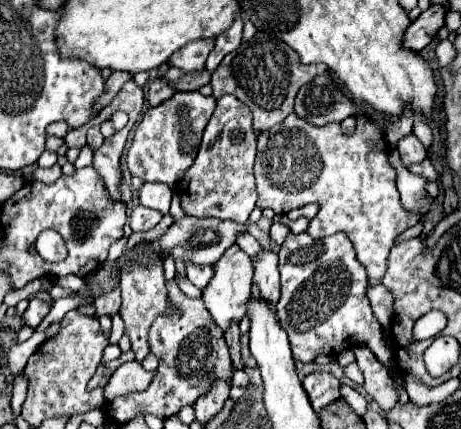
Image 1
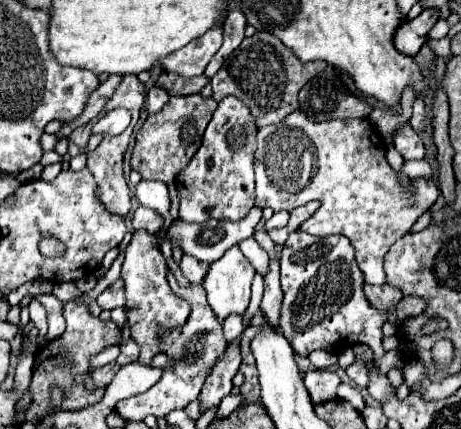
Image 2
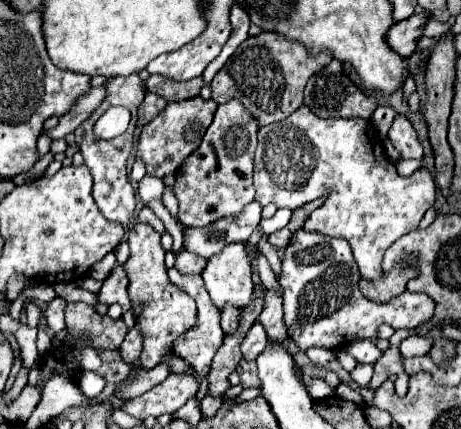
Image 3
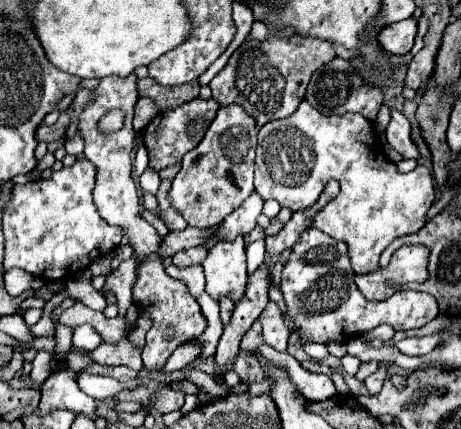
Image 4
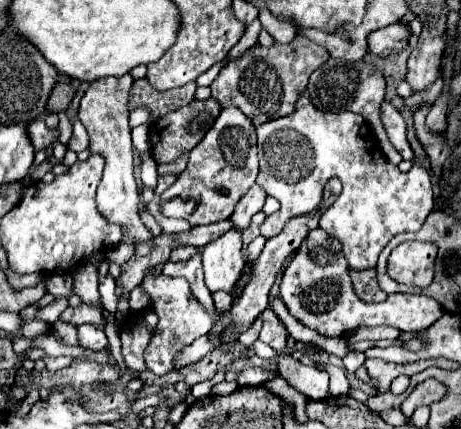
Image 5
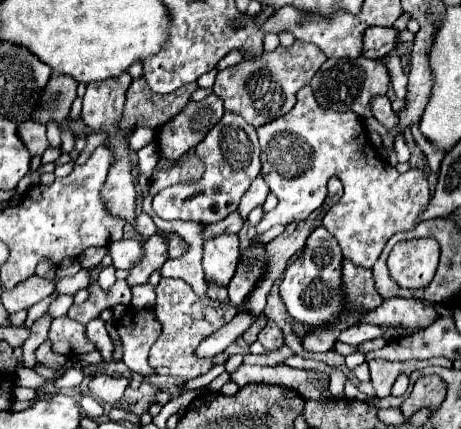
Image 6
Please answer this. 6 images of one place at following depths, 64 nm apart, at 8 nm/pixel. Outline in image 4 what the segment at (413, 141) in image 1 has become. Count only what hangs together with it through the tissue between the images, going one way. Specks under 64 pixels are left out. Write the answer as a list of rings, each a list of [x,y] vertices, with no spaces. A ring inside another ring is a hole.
[[[392,110],[392,120],[386,128],[386,138],[388,138],[390,146],[402,158],[414,158],[414,160],[420,158],[420,152],[418,152],[416,144],[412,142],[412,136],[410,136],[410,122],[402,112]]]

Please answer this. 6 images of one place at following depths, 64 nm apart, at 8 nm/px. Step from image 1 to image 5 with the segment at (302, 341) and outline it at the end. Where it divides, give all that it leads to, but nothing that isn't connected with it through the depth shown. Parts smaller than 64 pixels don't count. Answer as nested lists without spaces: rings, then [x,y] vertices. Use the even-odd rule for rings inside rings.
[[[322,228],[312,230],[292,256],[292,262],[282,276],[280,298],[300,324],[326,338],[340,338],[362,326],[380,324],[394,326],[398,330],[426,330],[444,314],[440,304],[424,294],[390,294],[380,304],[362,302],[352,288],[350,268],[342,252],[342,244],[328,236]]]

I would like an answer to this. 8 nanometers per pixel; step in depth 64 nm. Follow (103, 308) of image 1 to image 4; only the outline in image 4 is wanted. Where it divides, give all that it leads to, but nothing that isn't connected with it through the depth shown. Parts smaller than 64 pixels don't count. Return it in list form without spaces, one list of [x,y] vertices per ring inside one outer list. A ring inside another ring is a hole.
[[[130,258],[122,262],[114,272],[106,276],[106,284],[102,288],[102,294],[112,294],[118,300],[120,316],[126,314],[126,310],[134,304],[132,300],[132,284],[136,282],[136,260]]]

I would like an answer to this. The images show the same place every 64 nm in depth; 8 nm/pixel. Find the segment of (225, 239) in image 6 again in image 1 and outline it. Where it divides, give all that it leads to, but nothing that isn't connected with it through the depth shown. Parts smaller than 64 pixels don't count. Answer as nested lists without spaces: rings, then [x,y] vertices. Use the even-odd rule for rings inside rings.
[[[232,244],[224,256],[216,262],[214,266],[214,278],[210,280],[210,284],[206,286],[202,300],[210,312],[210,316],[214,318],[214,322],[226,332],[228,324],[232,322],[240,322],[246,314],[246,300],[250,298],[250,286],[252,286],[252,262],[250,256],[244,254],[244,250],[240,250],[238,244]]]

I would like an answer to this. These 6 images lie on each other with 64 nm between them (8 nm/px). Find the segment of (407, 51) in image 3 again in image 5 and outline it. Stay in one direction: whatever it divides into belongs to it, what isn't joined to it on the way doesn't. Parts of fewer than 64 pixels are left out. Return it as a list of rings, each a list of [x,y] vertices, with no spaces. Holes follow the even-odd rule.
[[[402,22],[380,28],[368,36],[370,52],[376,56],[384,56],[384,58],[390,54],[398,54],[398,52],[406,50],[410,34],[412,32],[410,32],[408,24],[402,24]]]

